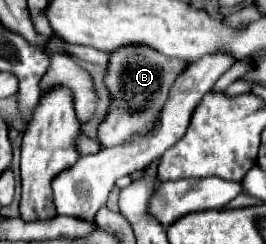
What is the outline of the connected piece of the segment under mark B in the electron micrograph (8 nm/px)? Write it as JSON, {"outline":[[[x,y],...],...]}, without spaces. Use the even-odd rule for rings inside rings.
{"outline":[[[128,44],[126,48],[116,48],[108,56],[110,64],[104,72],[104,84],[112,96],[112,104],[106,118],[98,126],[98,142],[102,148],[126,144],[134,136],[146,134],[158,120],[174,80],[186,70],[182,60],[170,60],[144,44]]]}

